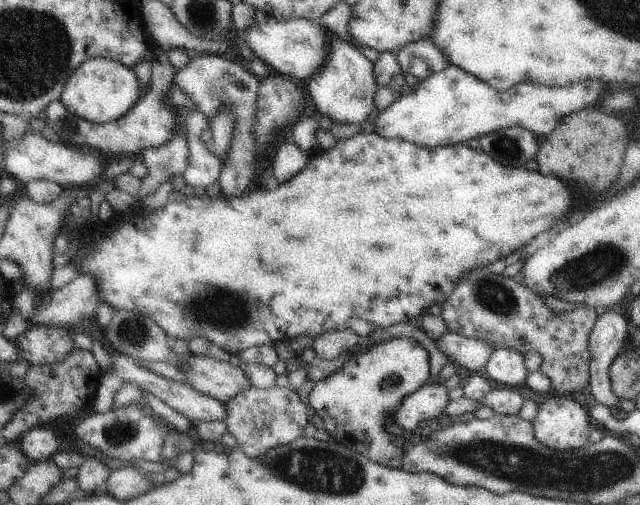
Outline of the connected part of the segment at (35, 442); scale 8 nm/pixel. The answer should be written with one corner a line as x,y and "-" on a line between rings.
35,426
22,436
20,449
31,463
39,463
53,458
59,451
59,443
51,429

